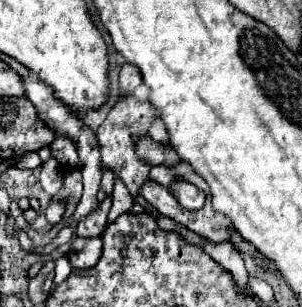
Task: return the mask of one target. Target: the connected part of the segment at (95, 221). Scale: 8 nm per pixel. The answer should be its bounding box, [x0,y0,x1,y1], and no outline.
[76,195,112,237]

